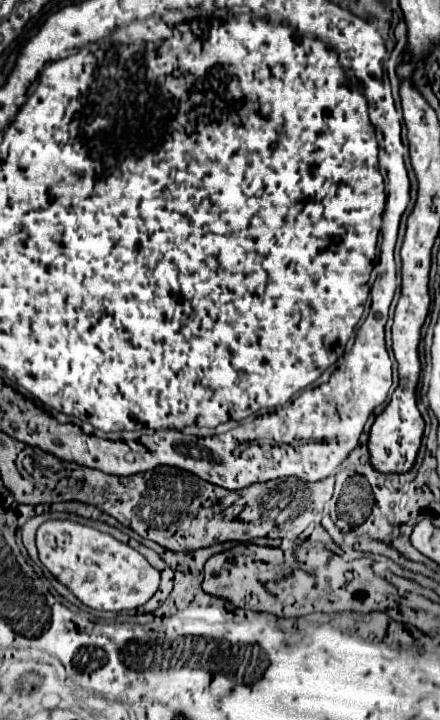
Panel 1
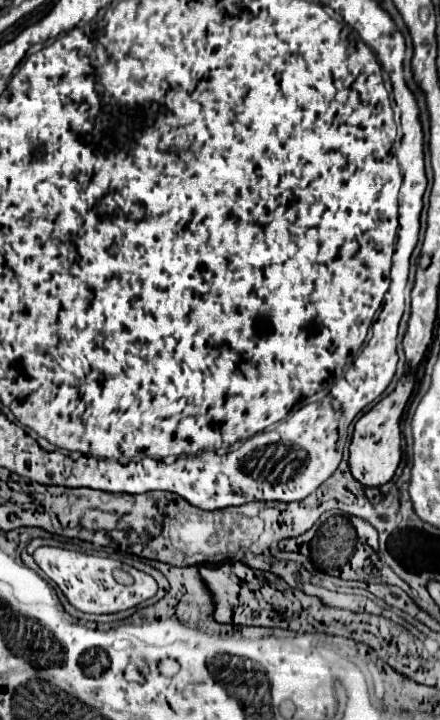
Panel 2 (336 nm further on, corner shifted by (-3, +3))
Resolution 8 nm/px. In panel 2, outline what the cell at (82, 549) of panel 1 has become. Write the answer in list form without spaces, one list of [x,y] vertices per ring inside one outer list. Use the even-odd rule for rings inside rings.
[[[55,546],[37,548],[33,558],[37,566],[63,590],[65,598],[81,612],[89,612],[89,614],[121,612],[139,606],[157,592],[157,582],[153,576],[119,560],[89,556],[83,552],[63,550]]]

